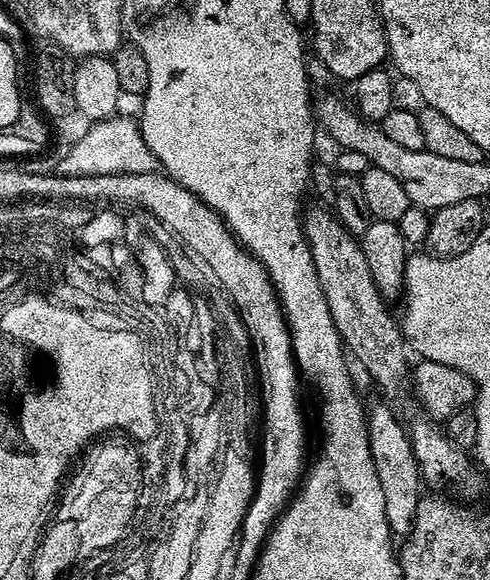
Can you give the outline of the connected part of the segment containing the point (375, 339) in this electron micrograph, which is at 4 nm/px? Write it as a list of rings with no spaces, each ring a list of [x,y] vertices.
[[[307,209],[305,211],[304,217],[302,219],[302,233],[306,235],[306,243],[308,243],[308,245],[310,246],[310,251],[312,252],[312,260],[314,261],[314,267],[316,268],[316,276],[320,280],[320,288],[324,288],[324,300],[328,300],[328,308],[332,312],[332,320],[336,324],[336,328],[338,329],[338,335],[342,337],[345,349],[349,351],[349,353],[353,355],[353,357],[354,354],[356,357],[358,357],[359,364],[362,365],[368,373],[370,373],[371,380],[374,381],[375,384],[378,385],[379,388],[387,394],[387,396],[385,395],[385,397],[387,399],[394,398],[397,396],[398,393],[401,392],[402,389],[405,388],[405,386],[406,389],[408,386],[407,374],[408,371],[411,369],[412,362],[409,362],[409,360],[406,359],[406,350],[408,354],[407,339],[403,335],[401,325],[399,325],[399,323],[396,321],[396,318],[393,318],[393,316],[390,315],[390,310],[388,307],[386,307],[389,306],[387,299],[383,298],[382,293],[380,293],[380,291],[378,291],[378,289],[376,288],[376,284],[372,280],[372,272],[368,272],[368,260],[364,260],[364,252],[362,251],[359,239],[355,237],[355,235],[348,233],[348,231],[343,228],[341,222],[338,221],[337,217],[335,217],[335,215],[331,213],[329,209],[318,209],[322,210]]]

